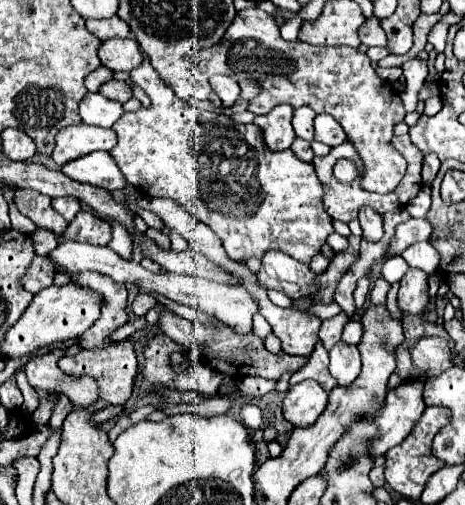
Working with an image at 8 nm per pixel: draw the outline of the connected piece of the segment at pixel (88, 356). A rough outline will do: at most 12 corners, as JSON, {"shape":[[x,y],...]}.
{"shape":[[129,340],[63,356],[69,376],[97,380],[99,398],[125,404],[139,362]]}

